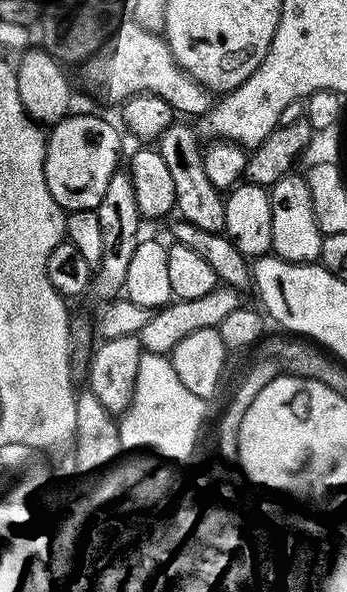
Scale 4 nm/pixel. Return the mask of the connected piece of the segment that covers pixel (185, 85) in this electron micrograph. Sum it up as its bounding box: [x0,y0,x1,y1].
[81,18,212,118]

